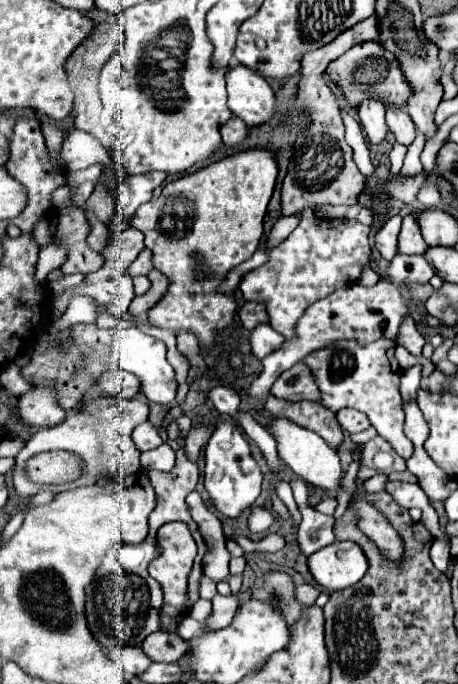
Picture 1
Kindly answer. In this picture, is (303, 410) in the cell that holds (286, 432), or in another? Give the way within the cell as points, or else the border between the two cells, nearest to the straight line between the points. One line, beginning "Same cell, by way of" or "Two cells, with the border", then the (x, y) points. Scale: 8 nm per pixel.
Two cells, with the border (268, 419), (286, 418), (288, 421), (299, 425), (299, 427), (305, 427), (310, 431), (316, 432), (330, 447), (337, 450)

